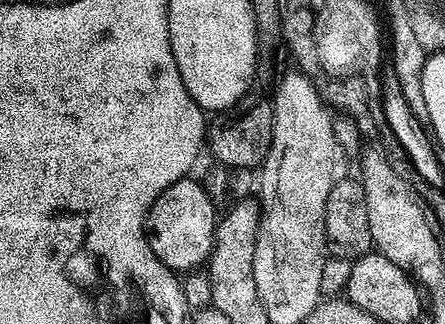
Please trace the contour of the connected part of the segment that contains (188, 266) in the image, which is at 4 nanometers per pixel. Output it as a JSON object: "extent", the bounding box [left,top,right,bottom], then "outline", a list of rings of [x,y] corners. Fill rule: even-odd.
{"extent":[145,177,219,273],"outline":[[[192,177],[175,181],[175,185],[163,189],[145,219],[145,236],[155,257],[159,257],[159,261],[163,261],[163,265],[167,265],[175,273],[188,273],[200,268],[213,254],[213,241],[217,237],[219,211],[213,207],[216,207],[215,200]]]}

